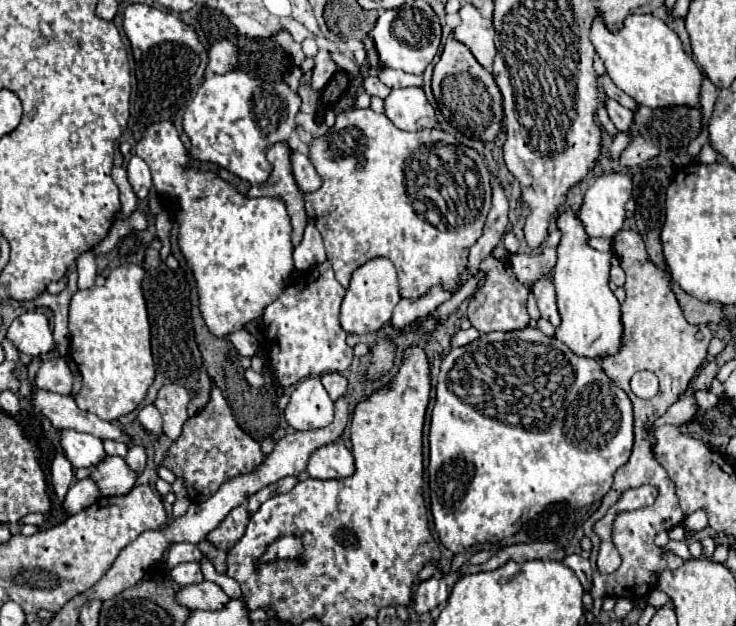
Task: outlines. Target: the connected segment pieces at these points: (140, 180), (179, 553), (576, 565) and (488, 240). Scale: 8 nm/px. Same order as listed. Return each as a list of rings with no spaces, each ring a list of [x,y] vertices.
[[[132,156],[128,162],[128,180],[140,200],[144,200],[152,188],[152,174],[148,164],[140,156]]]
[[[176,542],[168,548],[168,556],[166,556],[166,564],[168,568],[174,568],[182,562],[200,562],[202,552],[198,550],[196,544],[190,542]]]
[[[576,554],[566,556],[562,562],[568,568],[572,568],[572,572],[578,576],[580,584],[584,586],[584,590],[590,594],[592,592],[592,568],[590,568],[590,562],[586,558],[582,558],[582,556],[576,556]]]
[[[492,178],[492,210],[488,214],[488,220],[486,220],[486,226],[484,226],[484,234],[482,238],[472,246],[470,250],[470,264],[468,264],[468,272],[462,274],[460,282],[464,284],[468,280],[468,276],[476,274],[478,272],[478,266],[480,262],[490,256],[490,252],[496,248],[496,244],[502,240],[504,232],[506,232],[506,226],[508,226],[508,212],[510,212],[510,206],[508,206],[508,198],[500,186],[500,182],[496,178]]]

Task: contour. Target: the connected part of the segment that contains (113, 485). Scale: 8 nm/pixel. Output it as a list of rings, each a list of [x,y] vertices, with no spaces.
[[[106,456],[92,472],[92,478],[104,496],[122,496],[132,490],[138,474],[132,474],[132,468],[124,462],[124,458]]]

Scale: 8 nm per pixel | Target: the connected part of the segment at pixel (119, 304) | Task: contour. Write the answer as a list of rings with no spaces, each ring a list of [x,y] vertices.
[[[122,264],[110,272],[104,286],[78,290],[70,298],[70,354],[84,382],[76,404],[108,422],[130,414],[154,382],[150,320],[142,290],[144,274],[146,270],[138,264]]]

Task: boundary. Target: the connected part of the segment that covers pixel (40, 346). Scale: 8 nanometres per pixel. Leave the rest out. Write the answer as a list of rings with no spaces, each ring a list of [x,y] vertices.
[[[38,310],[18,316],[8,328],[8,338],[20,352],[28,356],[40,356],[54,348],[48,318]]]

